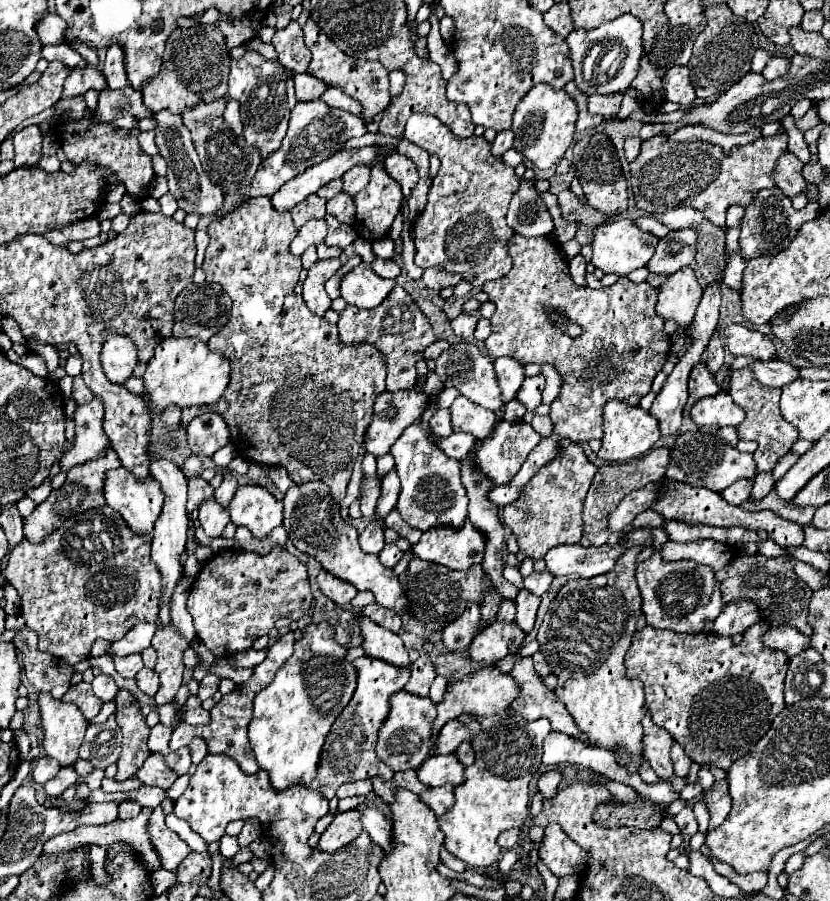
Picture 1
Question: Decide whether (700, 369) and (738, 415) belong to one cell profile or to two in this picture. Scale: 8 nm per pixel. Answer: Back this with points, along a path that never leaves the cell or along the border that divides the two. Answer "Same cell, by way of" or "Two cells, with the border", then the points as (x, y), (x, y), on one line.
Two cells, with the border (689, 415), (698, 400), (708, 396), (715, 396), (722, 390)

